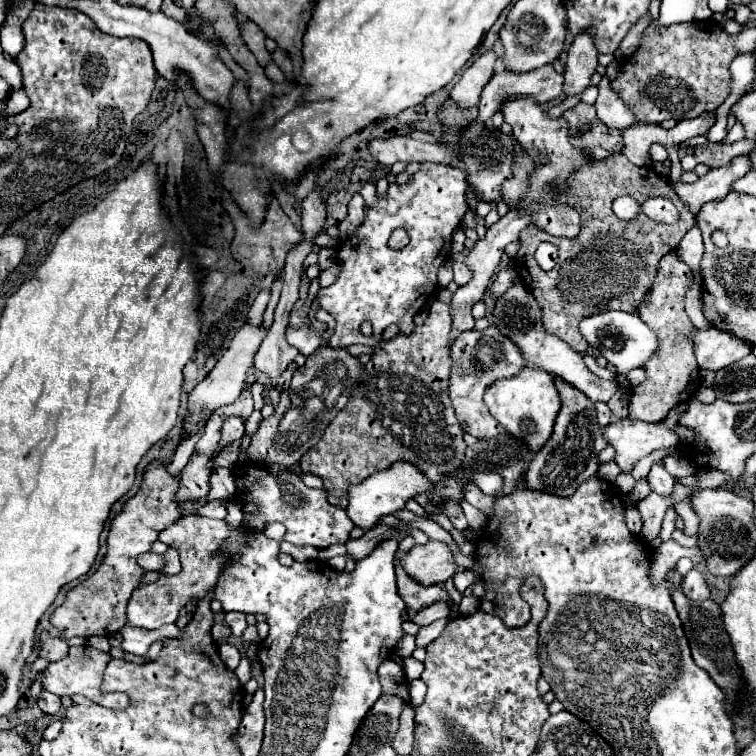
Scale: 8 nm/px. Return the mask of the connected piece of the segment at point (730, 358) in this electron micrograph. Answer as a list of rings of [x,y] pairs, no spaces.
[[[714,326],[708,330],[694,328],[690,332],[690,340],[694,342],[694,354],[702,370],[716,372],[750,354],[748,344],[742,344],[742,340],[736,336],[730,336],[728,332],[722,332]]]

